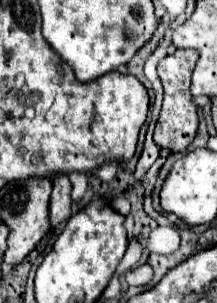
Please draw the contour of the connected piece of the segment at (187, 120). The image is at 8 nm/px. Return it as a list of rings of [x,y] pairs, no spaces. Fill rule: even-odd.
[[[188,48],[188,50],[176,50],[168,54],[158,64],[158,74],[164,86],[164,104],[154,128],[154,142],[160,148],[168,148],[172,152],[186,152],[186,148],[190,146],[190,142],[198,132],[198,108],[190,94],[190,76],[196,66],[196,60],[198,60],[198,54],[192,48]]]

